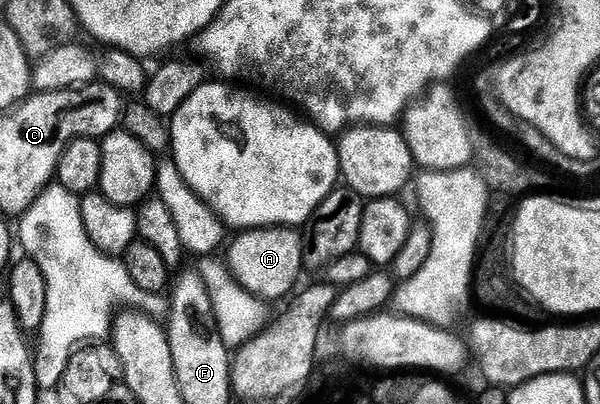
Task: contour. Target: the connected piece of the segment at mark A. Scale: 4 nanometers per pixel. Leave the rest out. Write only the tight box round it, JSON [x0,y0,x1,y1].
[226,226,306,300]

